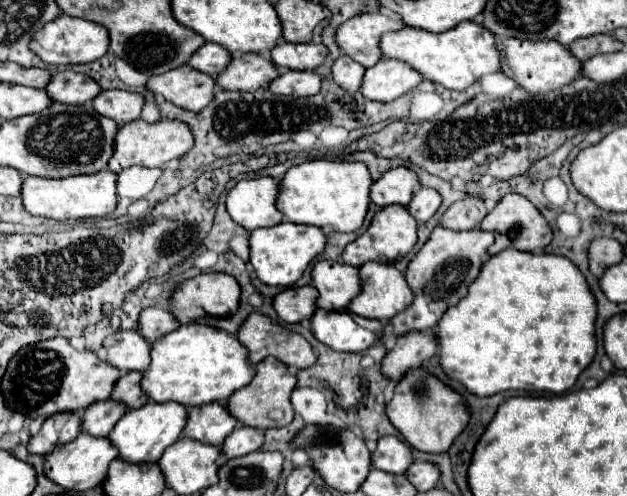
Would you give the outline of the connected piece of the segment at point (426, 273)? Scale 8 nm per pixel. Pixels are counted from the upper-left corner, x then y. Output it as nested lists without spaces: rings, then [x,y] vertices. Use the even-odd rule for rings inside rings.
[[[437,224],[425,242],[425,246],[417,252],[417,256],[409,262],[409,268],[405,272],[405,278],[409,280],[409,286],[415,294],[413,304],[399,312],[395,318],[389,320],[385,328],[385,336],[381,342],[387,342],[391,336],[401,336],[409,330],[433,330],[445,310],[453,304],[457,304],[465,294],[469,284],[479,276],[481,266],[489,258],[487,248],[493,244],[493,232],[485,230],[449,230]]]

